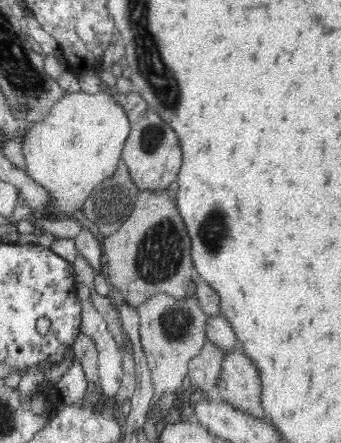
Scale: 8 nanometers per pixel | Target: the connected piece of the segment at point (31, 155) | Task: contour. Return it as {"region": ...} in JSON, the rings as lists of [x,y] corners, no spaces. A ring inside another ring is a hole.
{"region":[[[105,91],[66,94],[51,107],[45,118],[27,125],[22,136],[22,152],[27,172],[52,197],[54,205],[66,218],[90,198],[93,190],[116,174],[131,123],[123,106]]]}

